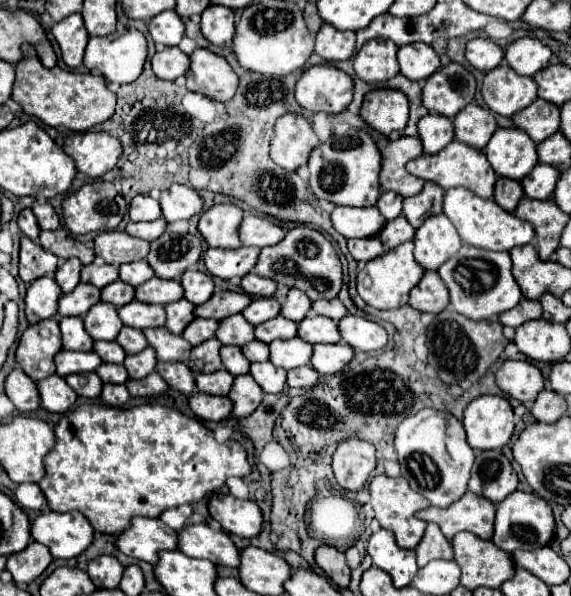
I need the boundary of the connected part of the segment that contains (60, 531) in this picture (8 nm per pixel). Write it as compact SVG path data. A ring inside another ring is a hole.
M73 510L73 512L41 512L37 520L31 524L31 534L37 542L45 544L53 558L75 558L93 542L93 526L89 520Z

